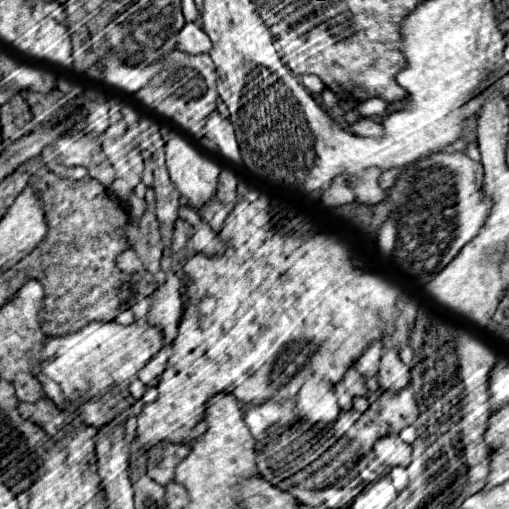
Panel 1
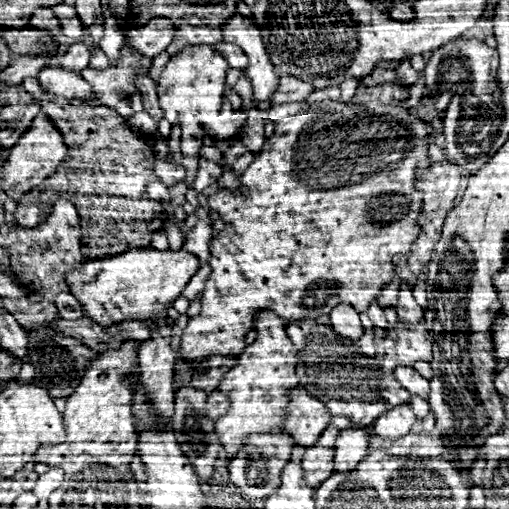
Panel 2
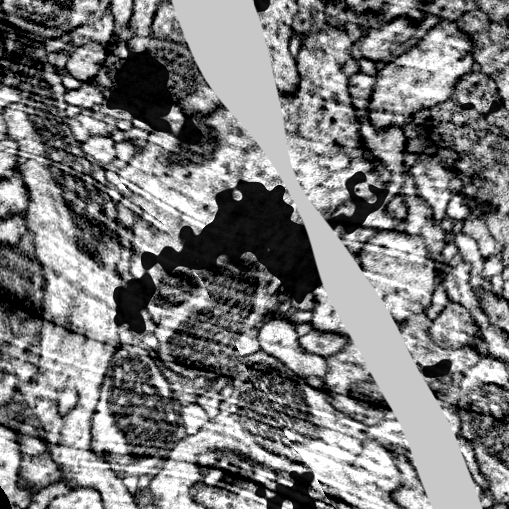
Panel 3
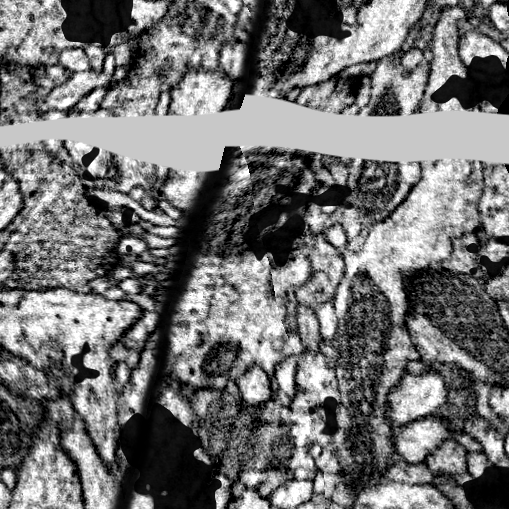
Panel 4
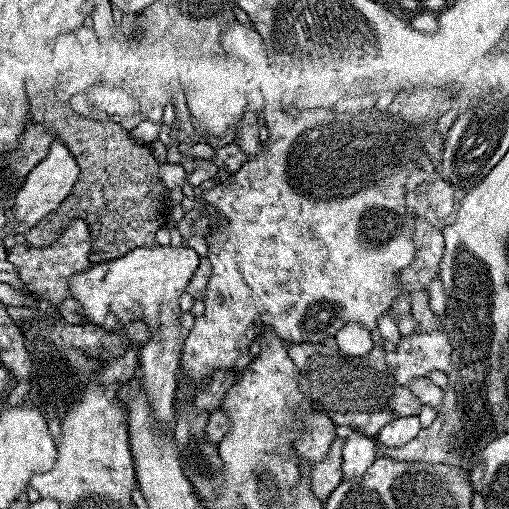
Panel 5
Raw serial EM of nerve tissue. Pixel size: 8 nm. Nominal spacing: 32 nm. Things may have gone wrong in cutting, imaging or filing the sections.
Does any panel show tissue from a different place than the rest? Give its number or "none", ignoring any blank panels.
none

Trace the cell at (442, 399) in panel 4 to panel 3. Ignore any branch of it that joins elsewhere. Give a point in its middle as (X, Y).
(8, 195)

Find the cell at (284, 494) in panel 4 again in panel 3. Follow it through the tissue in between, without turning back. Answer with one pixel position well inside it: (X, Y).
(84, 61)

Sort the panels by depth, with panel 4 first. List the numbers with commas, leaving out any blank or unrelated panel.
4, 5, 2, 1, 3

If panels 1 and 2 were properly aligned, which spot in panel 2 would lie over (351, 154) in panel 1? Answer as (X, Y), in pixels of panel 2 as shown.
(390, 37)

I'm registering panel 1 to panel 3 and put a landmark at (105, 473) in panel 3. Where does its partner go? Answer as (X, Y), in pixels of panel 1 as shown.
(492, 174)

